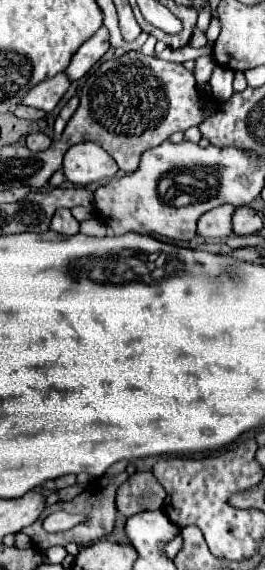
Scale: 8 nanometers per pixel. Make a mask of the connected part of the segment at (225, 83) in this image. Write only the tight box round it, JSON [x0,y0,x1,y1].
[209,64,235,102]

